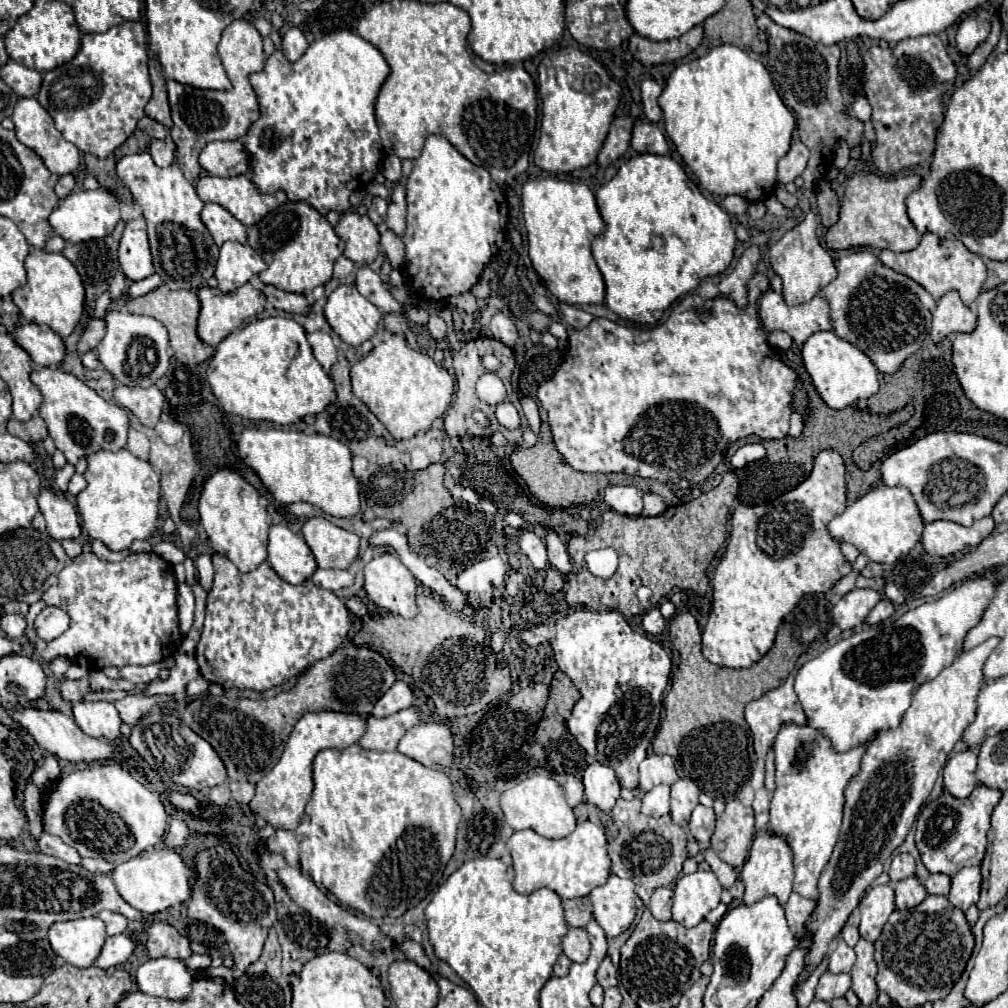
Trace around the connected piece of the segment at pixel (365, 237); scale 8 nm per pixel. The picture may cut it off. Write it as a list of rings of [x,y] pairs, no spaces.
[[[348,210],[336,224],[336,234],[346,242],[344,256],[356,264],[372,264],[380,254],[380,234],[368,216]]]

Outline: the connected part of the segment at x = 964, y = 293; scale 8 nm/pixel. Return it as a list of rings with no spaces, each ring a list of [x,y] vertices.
[[[932,232],[924,234],[918,248],[896,254],[890,250],[880,250],[878,258],[882,264],[888,268],[894,268],[896,272],[902,272],[904,276],[910,276],[914,282],[918,282],[924,290],[932,294],[934,300],[940,300],[948,290],[958,290],[960,298],[966,306],[970,306],[976,296],[982,292],[982,284],[986,280],[986,266],[978,254],[972,254],[960,240],[950,240],[950,238],[940,238]]]

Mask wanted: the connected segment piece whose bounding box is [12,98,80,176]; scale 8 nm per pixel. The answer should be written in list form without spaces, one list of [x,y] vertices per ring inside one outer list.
[[[20,98],[16,108],[14,108],[14,114],[12,114],[12,120],[16,124],[16,138],[26,144],[30,150],[34,150],[46,164],[46,168],[58,176],[64,176],[64,174],[72,174],[78,164],[80,164],[80,150],[70,144],[68,140],[64,140],[64,136],[54,128],[54,120],[52,116],[42,108],[42,104],[38,104],[36,98]]]

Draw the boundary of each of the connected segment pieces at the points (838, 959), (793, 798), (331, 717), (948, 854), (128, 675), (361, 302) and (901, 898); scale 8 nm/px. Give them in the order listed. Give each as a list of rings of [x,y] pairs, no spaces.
[[[840,940],[838,946],[834,948],[834,952],[828,958],[830,958],[828,970],[832,974],[840,974],[840,972],[850,972],[852,970],[854,960],[856,960],[856,954],[854,954],[854,950],[844,940]]]
[[[782,724],[772,750],[776,754],[776,790],[770,802],[770,822],[766,826],[768,832],[786,840],[792,850],[794,862],[794,892],[804,898],[818,900],[818,878],[826,868],[830,854],[834,850],[840,826],[842,826],[842,810],[844,810],[844,788],[848,782],[860,772],[860,762],[866,752],[866,744],[860,744],[848,752],[836,752],[830,744],[830,738],[810,724]]]
[[[332,710],[306,712],[296,722],[278,764],[256,784],[256,796],[250,802],[250,810],[262,816],[274,828],[294,830],[314,790],[314,780],[312,780],[314,756],[324,748],[346,748],[356,744],[366,732],[366,722],[370,716],[372,714],[358,714],[358,712],[346,714],[346,712],[332,712]]]
[[[980,784],[968,798],[960,800],[944,790],[940,798],[930,800],[922,806],[916,822],[916,848],[928,872],[942,872],[948,876],[956,876],[964,866],[980,866],[986,852],[990,814],[1000,802],[1000,798],[1002,792]]]
[[[166,658],[164,662],[148,664],[148,666],[122,666],[122,668],[118,668],[118,666],[108,666],[108,668],[104,668],[102,672],[104,672],[108,678],[124,678],[124,680],[134,682],[136,686],[142,686],[142,684],[150,684],[152,680],[156,680],[162,668],[172,670],[172,668],[174,668],[174,658]]]
[[[338,286],[324,306],[324,314],[332,330],[350,346],[360,346],[376,332],[380,312],[370,304],[356,286]]]
[[[916,876],[896,882],[896,908],[914,908],[926,898],[926,888],[918,882]]]

